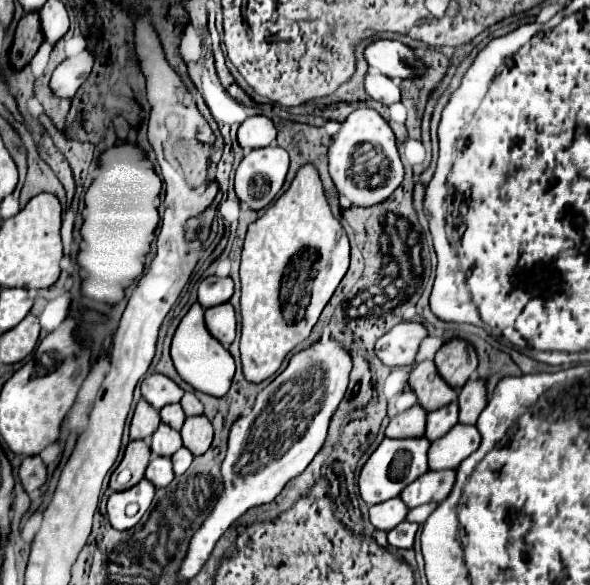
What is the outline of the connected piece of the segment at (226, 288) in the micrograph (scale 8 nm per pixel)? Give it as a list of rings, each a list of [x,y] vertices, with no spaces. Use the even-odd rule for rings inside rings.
[[[207,277],[199,283],[199,303],[203,309],[221,305],[229,301],[233,295],[233,279],[231,277]]]

